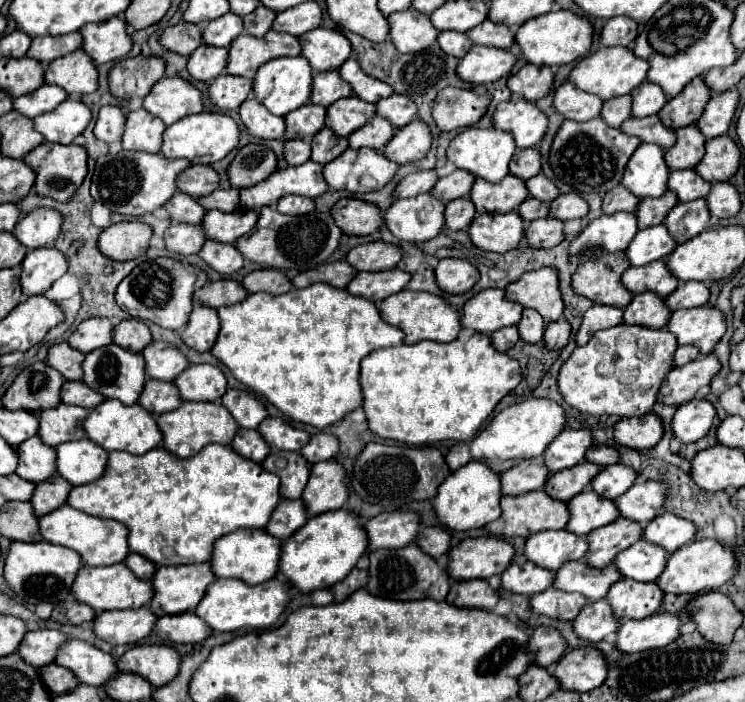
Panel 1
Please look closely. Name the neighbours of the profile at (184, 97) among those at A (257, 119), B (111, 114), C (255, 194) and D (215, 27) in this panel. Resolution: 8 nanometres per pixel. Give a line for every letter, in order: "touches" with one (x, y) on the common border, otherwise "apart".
A: apart
B: apart
C: apart
D: apart

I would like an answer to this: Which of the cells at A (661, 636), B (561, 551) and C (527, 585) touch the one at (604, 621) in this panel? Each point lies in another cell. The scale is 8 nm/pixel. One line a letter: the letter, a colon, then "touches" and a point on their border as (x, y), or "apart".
A: touches (618, 629)
B: apart
C: apart

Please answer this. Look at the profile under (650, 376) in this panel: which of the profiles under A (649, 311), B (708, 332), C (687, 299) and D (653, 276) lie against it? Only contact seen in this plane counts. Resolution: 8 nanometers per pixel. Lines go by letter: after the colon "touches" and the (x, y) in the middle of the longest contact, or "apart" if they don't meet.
A: touches (644, 325)
B: touches (672, 333)
C: apart
D: apart

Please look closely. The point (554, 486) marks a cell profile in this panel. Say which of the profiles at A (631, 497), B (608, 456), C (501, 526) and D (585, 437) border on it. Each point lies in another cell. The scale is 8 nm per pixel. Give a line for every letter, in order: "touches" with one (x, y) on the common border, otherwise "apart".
A: apart
B: touches (594, 463)
C: touches (554, 496)
D: touches (568, 467)

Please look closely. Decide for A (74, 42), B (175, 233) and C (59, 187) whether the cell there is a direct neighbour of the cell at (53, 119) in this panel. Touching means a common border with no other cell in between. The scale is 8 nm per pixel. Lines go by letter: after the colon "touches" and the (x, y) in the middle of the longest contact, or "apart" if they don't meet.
A: apart
B: apart
C: touches (58, 142)

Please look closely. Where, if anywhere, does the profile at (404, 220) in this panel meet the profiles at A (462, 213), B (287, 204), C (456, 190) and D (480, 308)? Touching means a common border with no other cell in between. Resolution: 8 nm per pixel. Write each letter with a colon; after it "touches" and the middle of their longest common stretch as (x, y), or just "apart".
A: touches (444, 216)
B: apart
C: touches (437, 197)
D: apart

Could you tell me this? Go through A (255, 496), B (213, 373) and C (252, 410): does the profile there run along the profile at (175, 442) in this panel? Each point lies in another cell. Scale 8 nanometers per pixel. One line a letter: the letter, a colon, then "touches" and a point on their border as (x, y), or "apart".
A: touches (195, 453)
B: touches (201, 401)
C: touches (230, 413)

